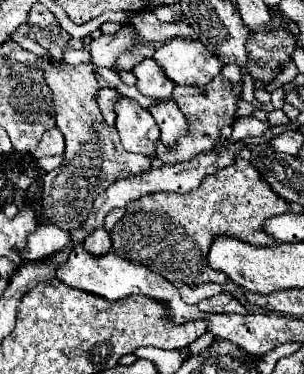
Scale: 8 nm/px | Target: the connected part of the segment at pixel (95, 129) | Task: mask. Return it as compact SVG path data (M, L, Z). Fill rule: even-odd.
M124 27L116 35L102 35L90 43L90 61L82 65L66 65L66 63L50 63L46 67L38 65L44 71L46 85L52 91L54 111L56 111L56 127L62 131L66 139L64 161L58 169L44 175L46 181L46 205L44 215L50 223L60 229L80 229L86 221L96 195L100 195L108 185L122 177L142 175L150 169L150 157L128 153L118 137L116 127L106 125L102 113L98 111L96 99L92 97L98 91L98 81L95 75L96 67L110 67L116 57L128 51L136 41L134 27ZM98 143L98 145L92 145Z

